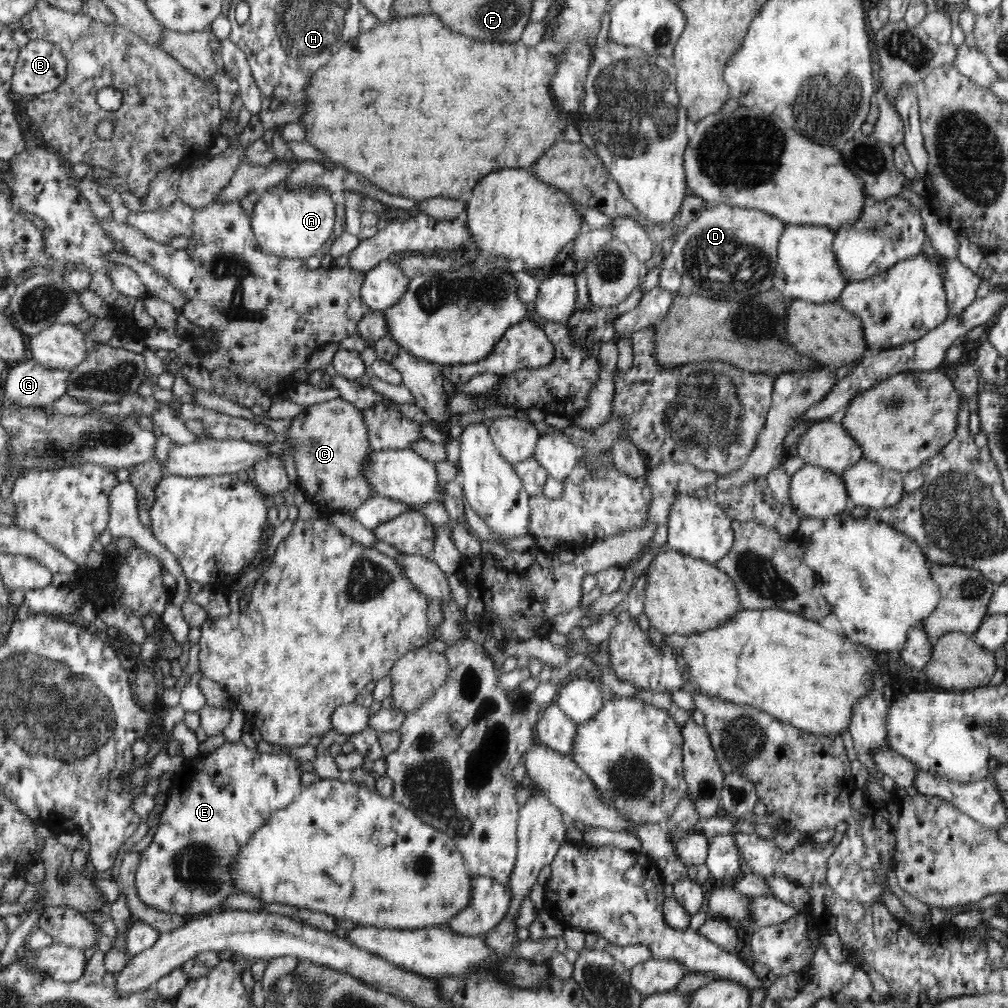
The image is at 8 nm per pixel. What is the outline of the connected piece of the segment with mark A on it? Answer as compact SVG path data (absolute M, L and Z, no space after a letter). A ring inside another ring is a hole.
M271 187L257 196L251 213L251 229L265 253L280 258L306 260L309 256L319 254L321 246L332 234L336 218L334 206L331 192L322 187Z

